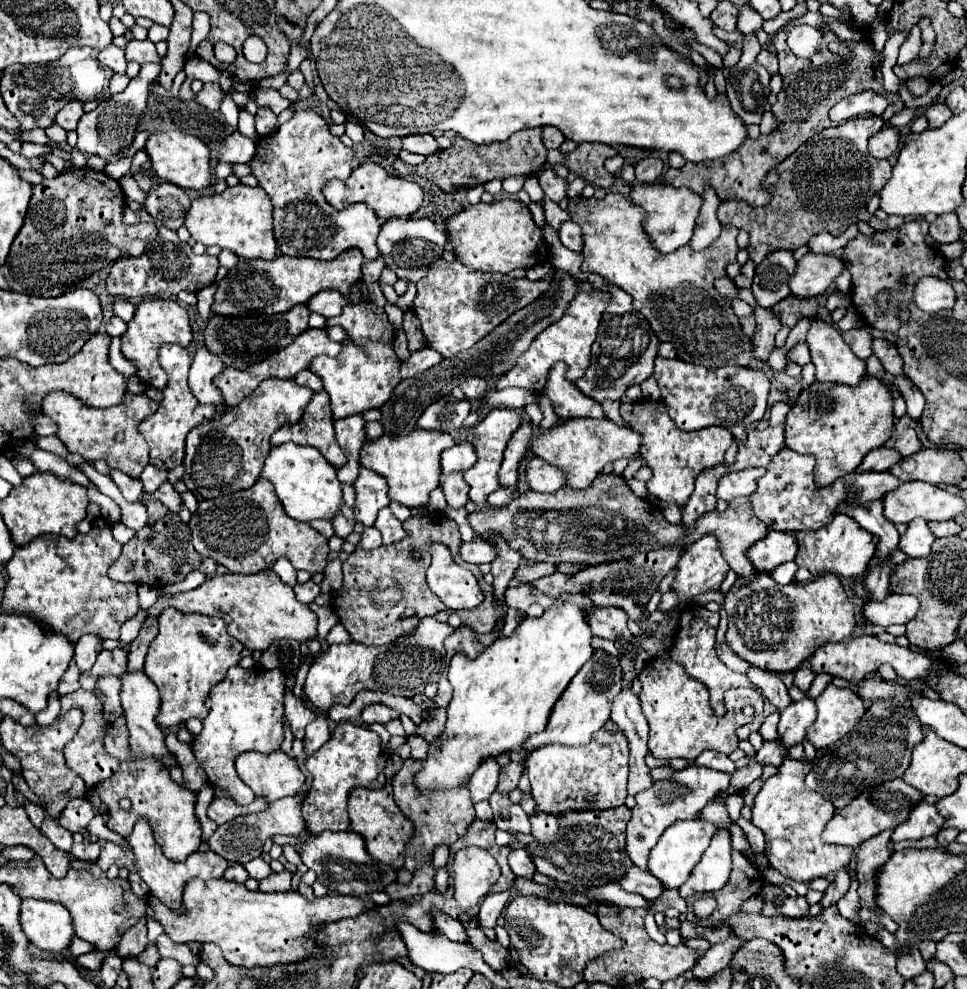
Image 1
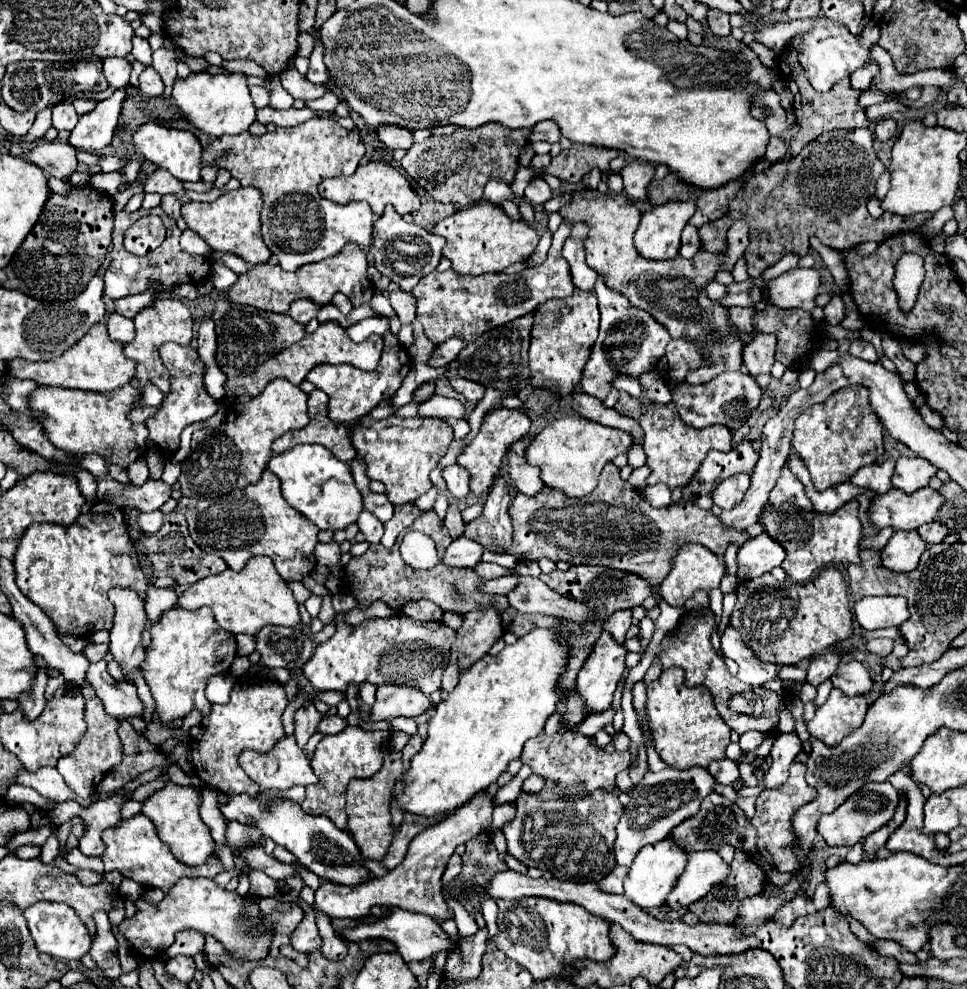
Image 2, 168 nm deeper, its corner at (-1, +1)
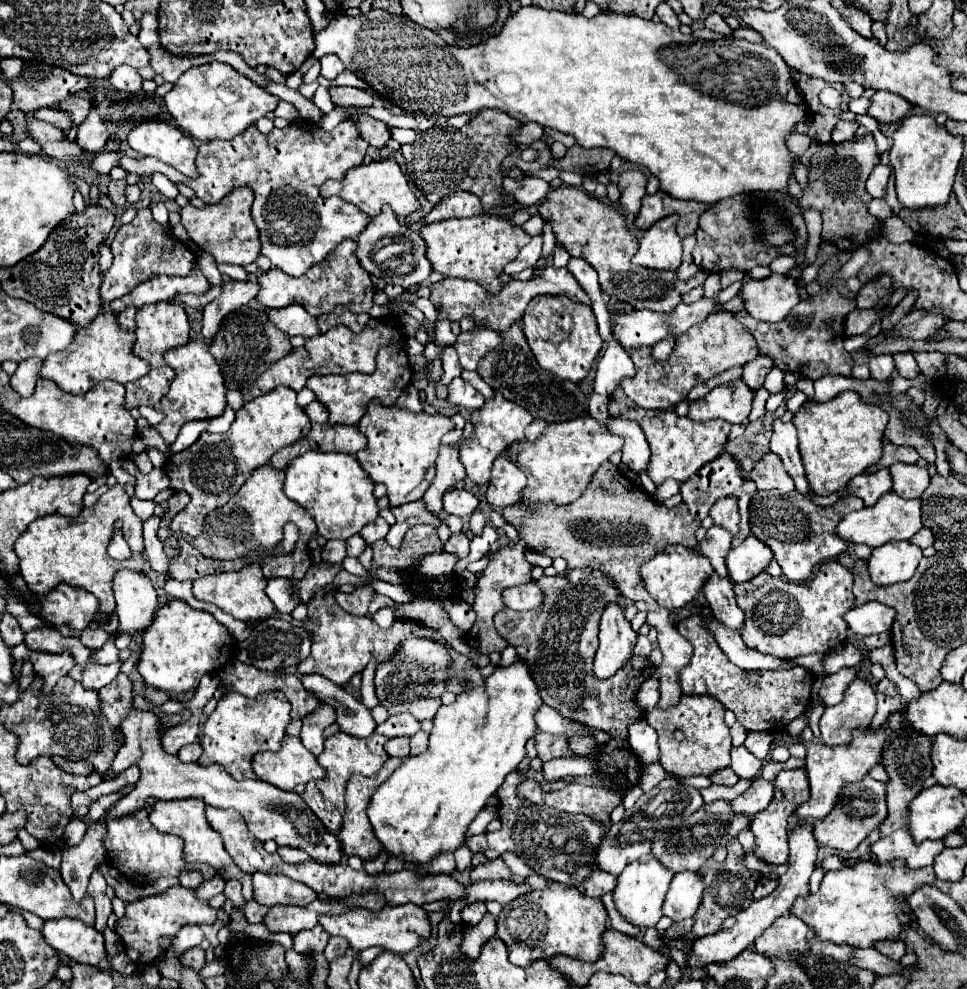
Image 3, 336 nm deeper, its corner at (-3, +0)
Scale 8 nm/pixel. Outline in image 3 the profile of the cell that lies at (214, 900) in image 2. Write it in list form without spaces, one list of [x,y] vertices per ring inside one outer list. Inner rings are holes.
[[[176,885],[176,887],[166,889],[160,895],[142,897],[142,899],[128,903],[124,917],[116,921],[114,931],[120,935],[130,961],[136,967],[144,967],[144,965],[158,959],[158,955],[160,955],[158,937],[160,935],[176,935],[178,929],[182,929],[188,923],[204,925],[204,923],[214,923],[214,919],[216,919],[216,911],[206,901],[196,899],[194,889]]]

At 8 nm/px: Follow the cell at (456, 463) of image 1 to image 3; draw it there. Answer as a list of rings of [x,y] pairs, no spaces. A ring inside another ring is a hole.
[[[448,491],[448,493],[444,493],[442,503],[444,503],[444,511],[448,515],[456,515],[456,517],[464,519],[476,511],[480,501],[470,491]]]

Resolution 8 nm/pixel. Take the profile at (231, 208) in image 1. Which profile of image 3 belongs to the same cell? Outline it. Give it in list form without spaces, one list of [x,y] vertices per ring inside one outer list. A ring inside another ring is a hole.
[[[248,187],[234,189],[222,201],[214,205],[206,205],[196,209],[186,205],[180,209],[182,225],[188,231],[188,237],[206,253],[210,253],[216,263],[232,263],[232,265],[248,265],[260,255],[260,241],[258,229],[250,215],[250,205],[254,201],[254,193]]]

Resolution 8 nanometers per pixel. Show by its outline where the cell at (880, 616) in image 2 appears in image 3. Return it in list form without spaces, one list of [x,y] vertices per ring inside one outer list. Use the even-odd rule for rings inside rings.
[[[872,601],[872,603],[866,603],[862,607],[854,607],[852,611],[848,611],[844,615],[844,621],[848,623],[848,627],[860,635],[860,637],[868,637],[868,635],[874,635],[874,633],[884,633],[884,631],[890,631],[892,623],[894,623],[894,615],[890,607],[878,603],[878,601]]]

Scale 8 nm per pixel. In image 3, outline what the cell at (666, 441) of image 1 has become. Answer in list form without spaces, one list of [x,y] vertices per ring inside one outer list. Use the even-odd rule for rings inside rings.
[[[620,387],[610,395],[608,411],[612,417],[634,419],[642,427],[646,441],[650,443],[650,451],[652,451],[648,475],[656,485],[662,485],[666,479],[676,479],[680,483],[690,479],[706,463],[722,455],[722,449],[730,433],[730,423],[724,419],[712,419],[712,421],[700,423],[688,417],[678,417],[672,409],[666,409],[666,411],[664,409],[640,409],[634,405],[634,401],[628,401],[626,393]]]

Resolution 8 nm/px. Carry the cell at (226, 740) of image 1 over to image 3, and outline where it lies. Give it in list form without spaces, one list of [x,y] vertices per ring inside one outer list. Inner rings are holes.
[[[282,691],[262,693],[256,699],[248,699],[240,693],[228,693],[224,699],[218,701],[214,713],[206,719],[202,727],[200,745],[204,749],[200,757],[200,765],[218,763],[222,765],[232,777],[240,779],[254,779],[256,773],[252,771],[252,757],[258,751],[278,751],[284,739],[284,729],[290,723],[290,701]]]

